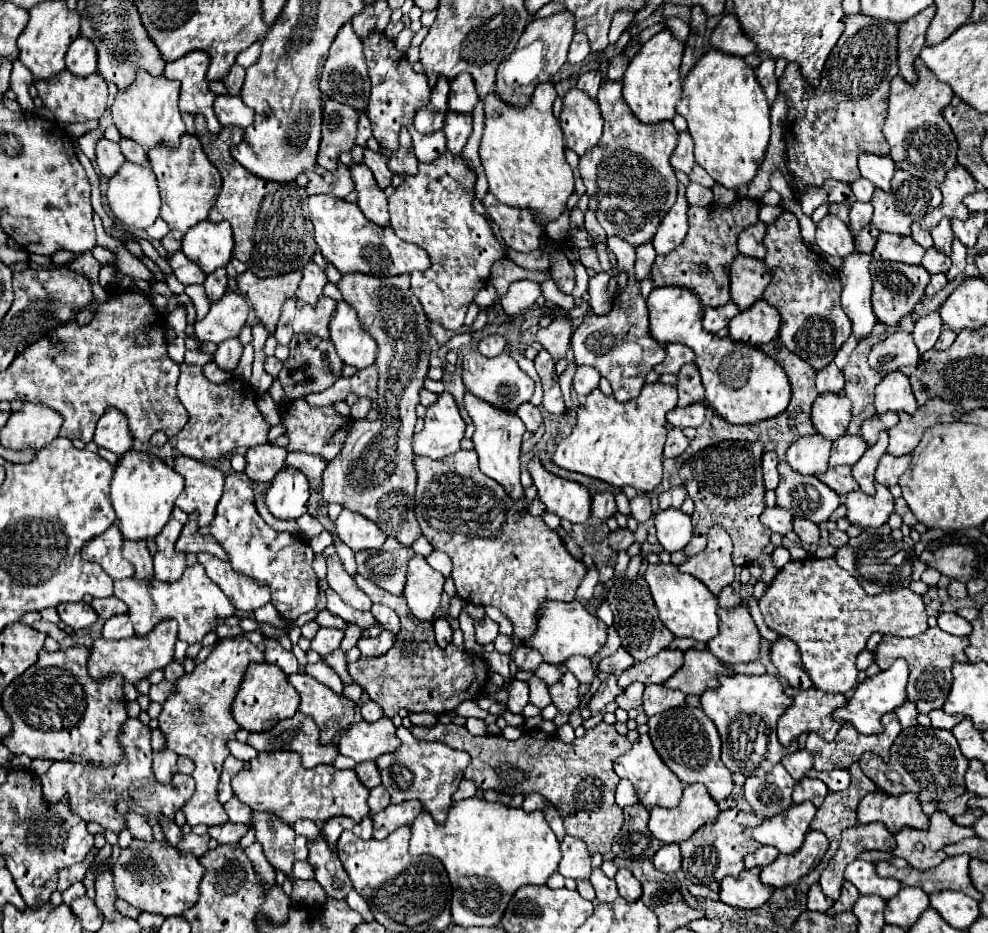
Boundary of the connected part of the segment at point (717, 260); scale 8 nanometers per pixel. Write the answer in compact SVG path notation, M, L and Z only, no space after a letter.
M751 199L735 201L729 209L715 205L709 207L691 207L689 209L689 235L681 245L675 247L669 255L659 255L651 269L651 279L655 287L687 287L693 291L705 307L721 307L731 301L729 295L729 267L737 257L737 237L743 229L757 223L759 203Z

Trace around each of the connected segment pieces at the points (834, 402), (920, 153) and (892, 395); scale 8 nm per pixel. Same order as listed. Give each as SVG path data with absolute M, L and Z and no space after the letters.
M821 395L813 403L811 409L811 423L817 433L835 441L837 437L845 435L847 425L851 421L849 399L845 395Z
M917 59L915 71L919 75L917 85L905 83L899 75L891 81L889 115L883 127L883 135L891 147L889 157L895 161L897 169L939 185L945 175L957 165L957 141L949 123L943 119L943 109L951 103L953 91L949 85L941 83L921 63L921 59Z
M901 371L889 373L875 387L875 409L877 409L877 413L905 411L909 415L913 415L917 411L917 403L915 403L909 379Z

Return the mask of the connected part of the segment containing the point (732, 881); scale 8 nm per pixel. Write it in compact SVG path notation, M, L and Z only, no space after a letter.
M745 869L739 877L725 877L721 881L719 899L725 905L739 909L757 909L765 905L773 893L773 887L765 887L759 881L761 869Z

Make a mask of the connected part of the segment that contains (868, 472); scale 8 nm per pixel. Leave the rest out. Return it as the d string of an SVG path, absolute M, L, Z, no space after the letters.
M881 431L879 441L865 451L865 455L853 465L853 479L859 483L861 491L875 495L875 469L881 455L887 451L887 431Z

